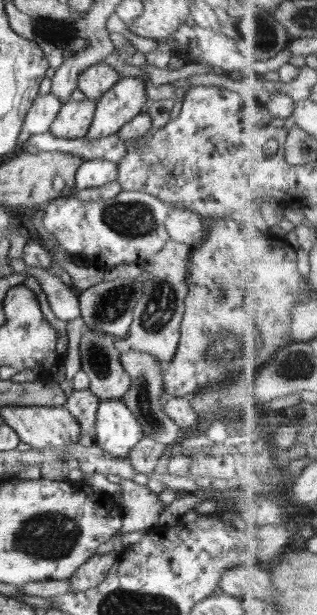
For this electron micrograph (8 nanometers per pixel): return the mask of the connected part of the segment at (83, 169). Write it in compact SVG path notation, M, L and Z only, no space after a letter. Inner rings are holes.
M102 159L83 161L75 175L75 188L77 190L98 188L117 180L117 177L117 163Z

